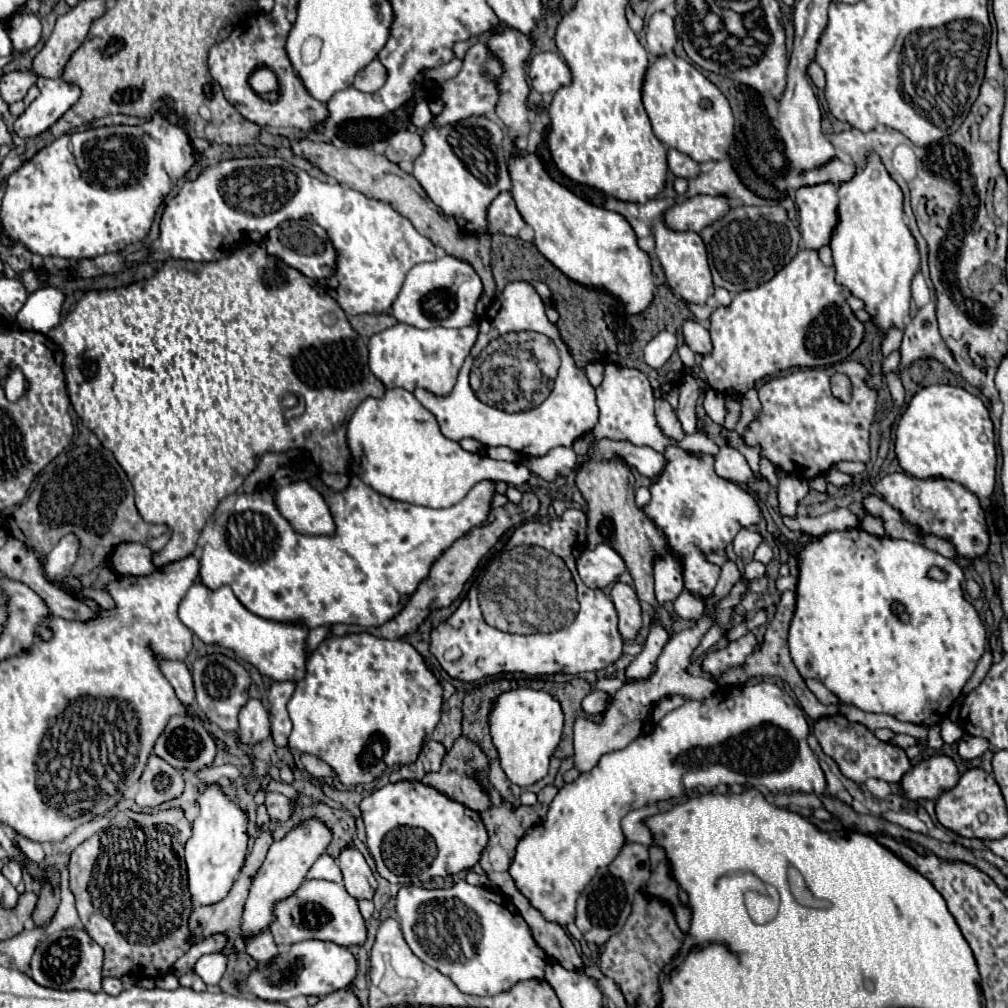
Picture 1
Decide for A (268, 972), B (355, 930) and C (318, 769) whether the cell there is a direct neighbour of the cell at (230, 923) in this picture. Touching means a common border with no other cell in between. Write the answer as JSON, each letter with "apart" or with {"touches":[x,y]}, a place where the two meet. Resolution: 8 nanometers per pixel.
{"A":"apart","B":"apart","C":"apart"}

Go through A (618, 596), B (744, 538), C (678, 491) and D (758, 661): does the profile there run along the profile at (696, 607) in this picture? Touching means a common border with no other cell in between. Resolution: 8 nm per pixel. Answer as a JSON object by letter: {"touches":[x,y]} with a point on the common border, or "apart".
{"A":"apart","B":"apart","C":{"touches":[694,594]},"D":"apart"}

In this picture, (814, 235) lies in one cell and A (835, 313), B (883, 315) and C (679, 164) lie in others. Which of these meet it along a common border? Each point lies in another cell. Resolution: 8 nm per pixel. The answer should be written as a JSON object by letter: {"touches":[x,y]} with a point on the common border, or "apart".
{"A":{"touches":[808,247]},"B":{"touches":[836,213]},"C":"apart"}

